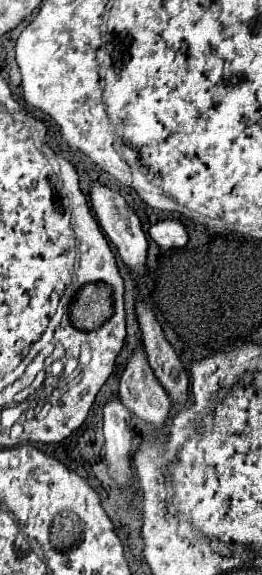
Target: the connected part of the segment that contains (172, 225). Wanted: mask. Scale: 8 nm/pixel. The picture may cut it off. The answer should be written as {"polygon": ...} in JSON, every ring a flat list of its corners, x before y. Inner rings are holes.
{"polygon":[[162,220,150,226,150,238,162,248,182,248,188,242,188,232,180,220]]}

